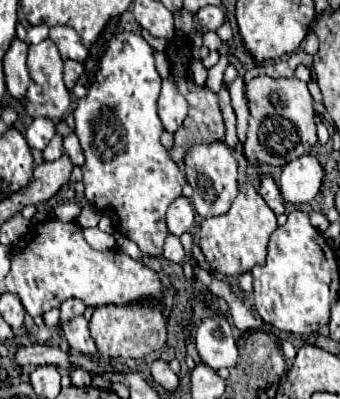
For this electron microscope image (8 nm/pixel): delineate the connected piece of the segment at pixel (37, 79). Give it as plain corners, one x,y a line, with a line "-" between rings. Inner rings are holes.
48,38
36,46
30,46
28,52
28,72
30,72
30,86
26,92
26,111
32,118
46,116
58,124
62,120
62,114
70,106
70,92
64,86
64,76
62,76
62,58
58,54
56,44

